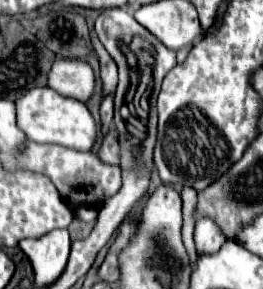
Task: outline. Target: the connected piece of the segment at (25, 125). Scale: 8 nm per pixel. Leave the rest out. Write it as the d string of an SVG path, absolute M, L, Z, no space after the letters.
M38 87L22 95L16 101L16 109L18 109L18 127L26 133L28 139L36 143L56 143L76 151L90 151L96 145L98 125L86 103L78 99L64 97L50 87Z

